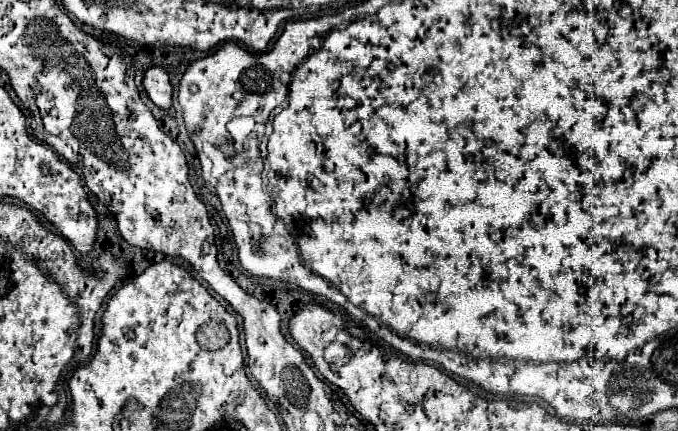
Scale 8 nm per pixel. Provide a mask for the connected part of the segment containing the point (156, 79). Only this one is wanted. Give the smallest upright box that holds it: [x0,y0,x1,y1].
[146,67,172,109]

